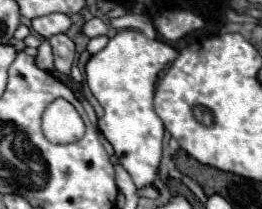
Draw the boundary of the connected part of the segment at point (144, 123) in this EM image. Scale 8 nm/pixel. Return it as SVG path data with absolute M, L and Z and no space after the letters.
M124 30L110 38L106 48L86 64L86 86L104 108L104 116L98 118L98 130L112 144L120 166L130 174L138 190L152 184L162 158L164 126L152 106L154 82L156 74L176 56L174 48L150 40L138 30Z

